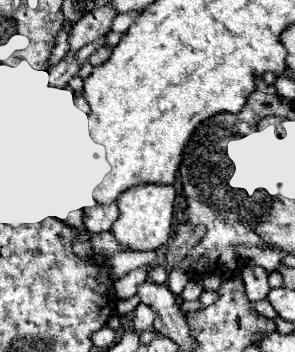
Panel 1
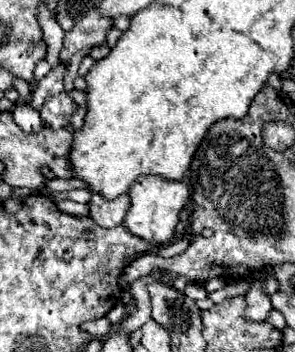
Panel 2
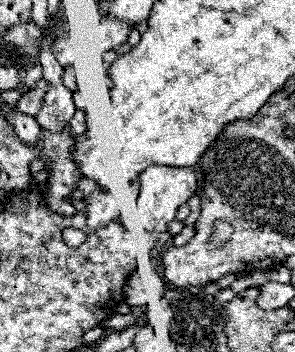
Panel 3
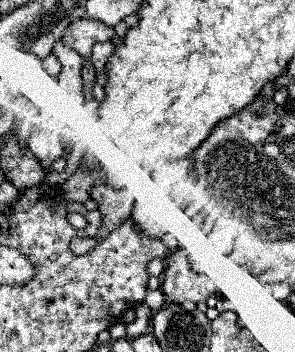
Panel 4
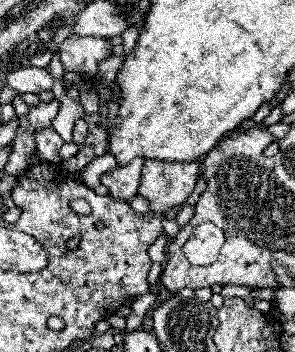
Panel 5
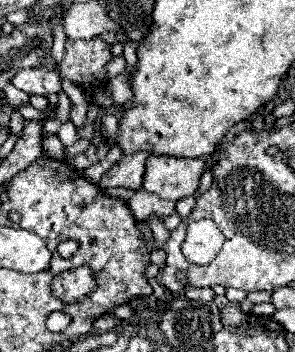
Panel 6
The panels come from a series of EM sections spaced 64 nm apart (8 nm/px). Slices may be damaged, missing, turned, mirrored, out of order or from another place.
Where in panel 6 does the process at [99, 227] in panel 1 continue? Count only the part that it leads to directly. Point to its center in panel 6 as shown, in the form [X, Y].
[130, 173]

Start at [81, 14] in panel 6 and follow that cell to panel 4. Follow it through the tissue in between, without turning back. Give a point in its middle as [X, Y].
[110, 5]

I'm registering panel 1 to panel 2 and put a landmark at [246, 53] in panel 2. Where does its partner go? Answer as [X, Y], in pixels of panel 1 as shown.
[243, 57]

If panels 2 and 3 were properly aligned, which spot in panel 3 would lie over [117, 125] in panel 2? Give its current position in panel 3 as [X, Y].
[129, 121]

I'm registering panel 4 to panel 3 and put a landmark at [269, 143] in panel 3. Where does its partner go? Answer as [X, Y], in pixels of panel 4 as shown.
[255, 137]

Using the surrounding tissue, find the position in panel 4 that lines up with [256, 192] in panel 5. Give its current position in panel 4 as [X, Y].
[253, 184]

